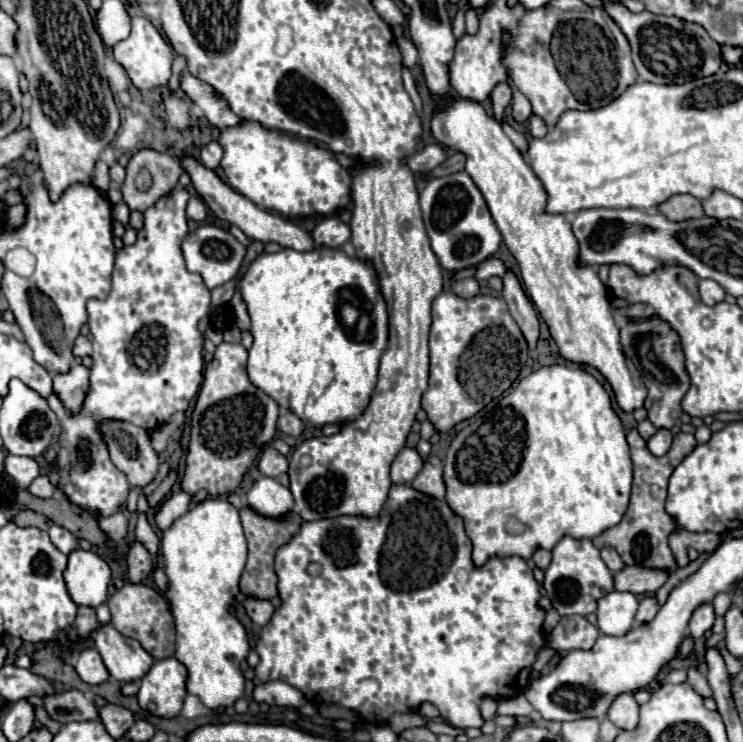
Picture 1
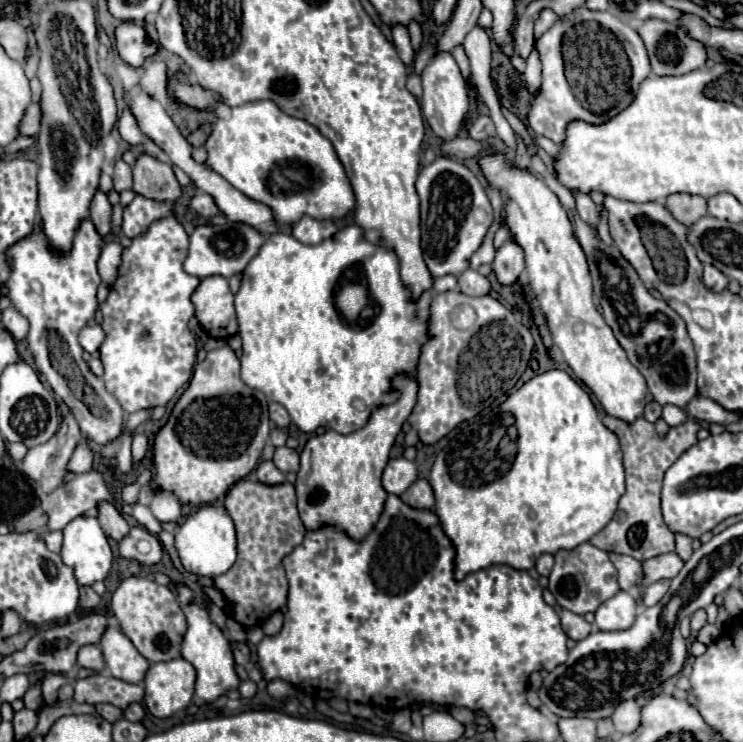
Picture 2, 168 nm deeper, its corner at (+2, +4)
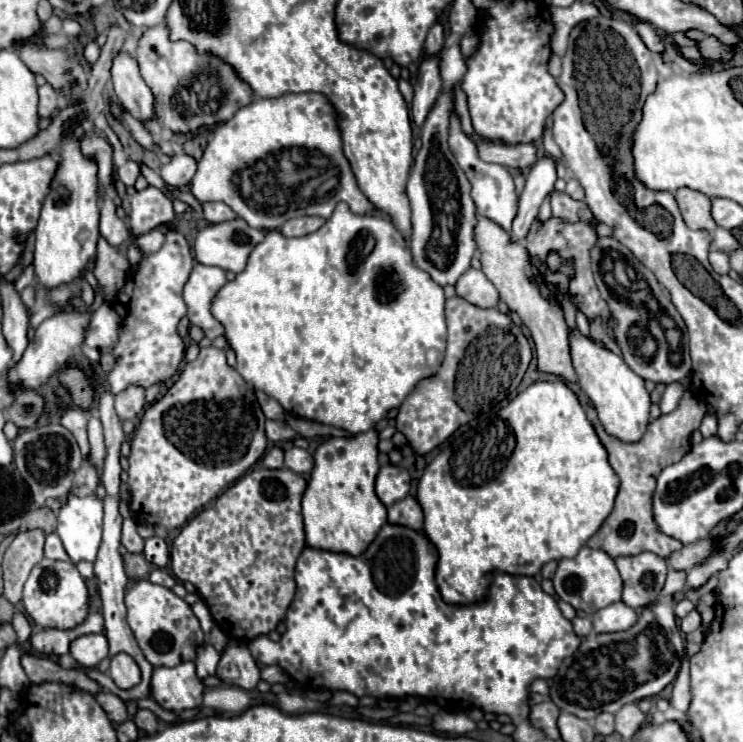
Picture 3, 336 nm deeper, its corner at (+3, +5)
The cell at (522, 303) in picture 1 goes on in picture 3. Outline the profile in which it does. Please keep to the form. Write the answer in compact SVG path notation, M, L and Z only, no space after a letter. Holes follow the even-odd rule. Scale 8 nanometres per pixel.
M549 157L539 159L529 169L525 189L523 189L521 199L519 199L517 215L515 215L515 219L511 223L511 231L507 231L511 241L523 241L529 235L531 225L537 221L537 213L539 213L541 203L553 191L555 179L557 179L555 161L549 159Z

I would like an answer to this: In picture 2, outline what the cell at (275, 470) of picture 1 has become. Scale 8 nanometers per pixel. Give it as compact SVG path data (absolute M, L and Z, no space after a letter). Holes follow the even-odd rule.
M276 448L274 452L274 464L282 470L282 472L298 472L300 468L300 454L292 448Z

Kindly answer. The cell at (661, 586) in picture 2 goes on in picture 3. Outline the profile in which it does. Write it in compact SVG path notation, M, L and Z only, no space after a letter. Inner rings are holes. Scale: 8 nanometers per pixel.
M669 571L667 573L667 581L665 581L665 587L663 587L663 591L659 593L661 597L669 597L669 595L673 595L673 593L677 593L677 591L681 591L685 587L685 573L683 571Z

